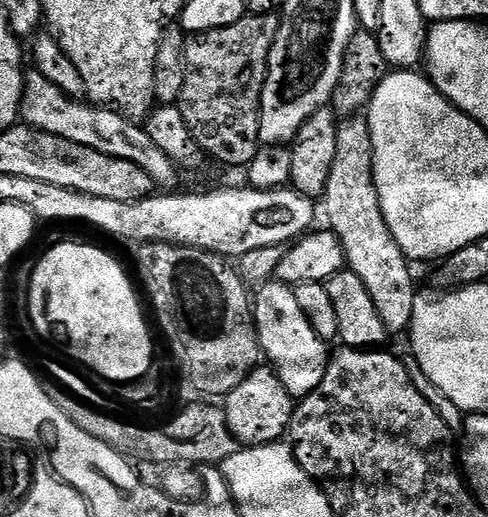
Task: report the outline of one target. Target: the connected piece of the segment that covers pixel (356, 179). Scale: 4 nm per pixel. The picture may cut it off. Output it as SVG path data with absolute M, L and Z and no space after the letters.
M363 114L344 117L338 123L338 153L334 153L334 166L330 168L330 181L322 196L322 211L328 214L327 226L342 241L347 270L358 273L362 285L370 292L378 317L390 333L407 332L412 326L414 301L418 286L412 280L408 256L402 253L394 233L382 217L378 189L374 181L374 145L370 125Z

